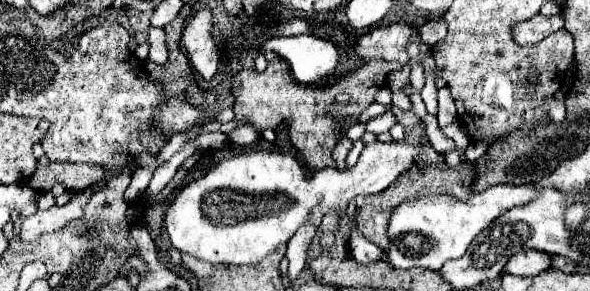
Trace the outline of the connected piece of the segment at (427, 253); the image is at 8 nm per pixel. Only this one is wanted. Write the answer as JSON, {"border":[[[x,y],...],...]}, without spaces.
{"border":[[[538,184],[522,186],[490,186],[484,192],[472,194],[468,200],[458,200],[448,194],[426,196],[418,200],[408,200],[398,206],[390,218],[390,250],[388,262],[394,268],[430,268],[440,270],[444,262],[460,258],[476,234],[480,234],[494,218],[504,214],[514,206],[522,206],[538,198]]]}

